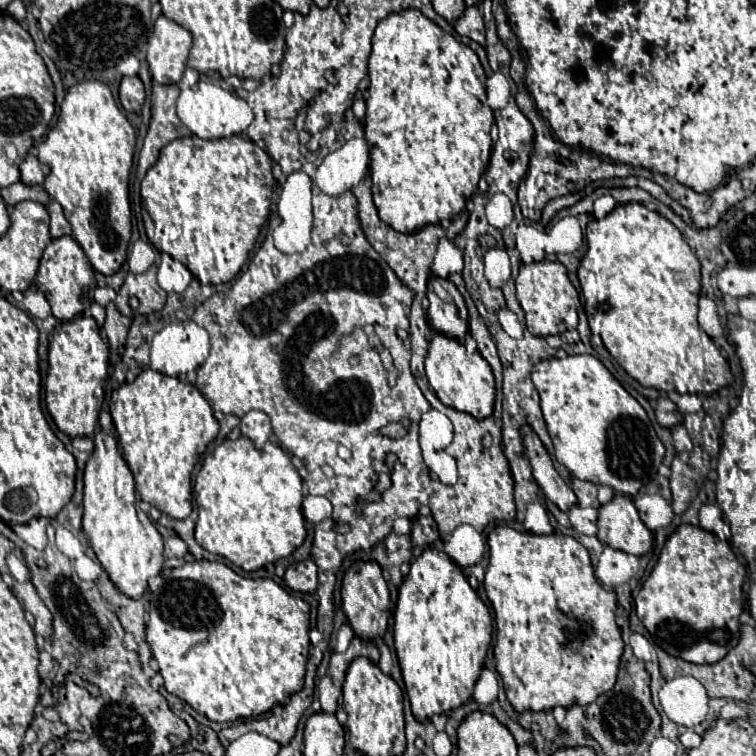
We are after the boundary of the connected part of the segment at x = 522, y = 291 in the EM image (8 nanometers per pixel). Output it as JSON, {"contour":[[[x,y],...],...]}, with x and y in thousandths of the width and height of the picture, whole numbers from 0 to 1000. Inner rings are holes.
{"contour":[[[712,345],[688,351],[688,361],[683,366],[683,393],[696,414],[696,433],[704,443],[741,443],[749,435],[759,435],[765,430],[767,393],[751,369],[749,353],[741,345]]]}

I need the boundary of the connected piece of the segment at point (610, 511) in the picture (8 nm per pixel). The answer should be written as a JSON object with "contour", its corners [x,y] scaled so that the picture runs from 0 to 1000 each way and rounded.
{"contour":[[[815,655],[794,671],[791,713],[810,726],[844,737],[862,724],[862,705],[849,692],[836,660],[825,655]]]}

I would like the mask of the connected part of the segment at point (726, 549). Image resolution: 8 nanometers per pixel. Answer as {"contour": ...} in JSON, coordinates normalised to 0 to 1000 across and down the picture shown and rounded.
{"contour":[[[902,692],[878,718],[870,745],[862,753],[860,763],[849,774],[841,790],[841,811],[844,819],[857,832],[862,848],[876,856],[881,864],[899,869],[913,877],[947,877],[966,858],[974,856],[979,845],[979,811],[981,811],[981,771],[987,763],[987,753],[976,745],[968,731],[963,716],[947,713],[947,708],[921,697]]]}

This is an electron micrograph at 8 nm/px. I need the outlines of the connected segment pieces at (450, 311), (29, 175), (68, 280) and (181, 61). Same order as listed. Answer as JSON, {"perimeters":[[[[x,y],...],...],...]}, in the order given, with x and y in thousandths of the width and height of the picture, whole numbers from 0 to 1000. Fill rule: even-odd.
{"perimeters":[[[[582,369],[582,374],[601,393],[601,401],[595,403],[585,401],[569,380],[566,385],[569,403],[563,411],[566,427],[574,438],[587,438],[587,443],[598,443],[598,448],[608,448],[608,454],[614,454],[616,440],[619,440],[619,411],[616,411],[614,393],[593,369]]],[[[40,202],[34,208],[34,213],[26,216],[24,224],[26,224],[26,239],[34,242],[34,245],[56,245],[61,231],[66,229],[66,221],[53,216],[45,202]]],[[[85,311],[79,316],[69,316],[61,324],[58,337],[53,343],[48,374],[50,374],[50,382],[61,390],[71,419],[77,419],[79,425],[93,425],[103,414],[114,411],[124,398],[124,382],[127,382],[124,356],[122,356],[116,340],[111,337],[108,327],[93,311]],[[108,382],[111,382],[111,403],[108,403]]],[[[212,20],[204,30],[193,70],[201,104],[212,112],[235,112],[246,91],[251,62],[254,46],[235,30]]]]}

